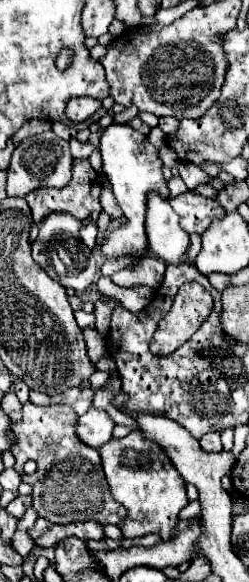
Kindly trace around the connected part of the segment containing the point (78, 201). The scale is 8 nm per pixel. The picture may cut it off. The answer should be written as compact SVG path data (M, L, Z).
M73 160L73 168L75 168L75 176L69 182L69 186L61 190L41 186L25 196L35 222L41 222L51 212L67 212L83 220L93 212L101 210L99 176L95 174L95 170L87 160Z

